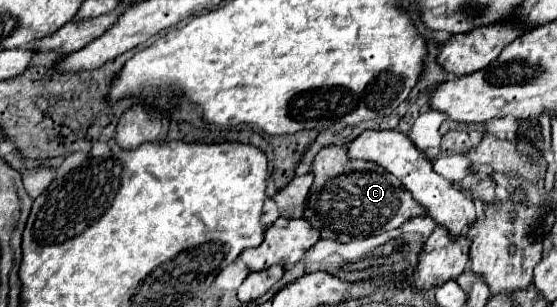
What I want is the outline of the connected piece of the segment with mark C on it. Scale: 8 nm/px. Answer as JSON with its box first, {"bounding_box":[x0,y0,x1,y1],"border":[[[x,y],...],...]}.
{"bounding_box":[303,145,423,243],"border":[[[343,145],[321,149],[313,161],[313,175],[315,181],[305,203],[303,219],[307,219],[311,227],[321,233],[321,239],[337,239],[347,243],[369,235],[379,235],[389,229],[397,229],[407,219],[423,213],[423,207],[413,201],[411,193],[405,191],[397,177],[375,163],[349,159],[347,147]]]}

